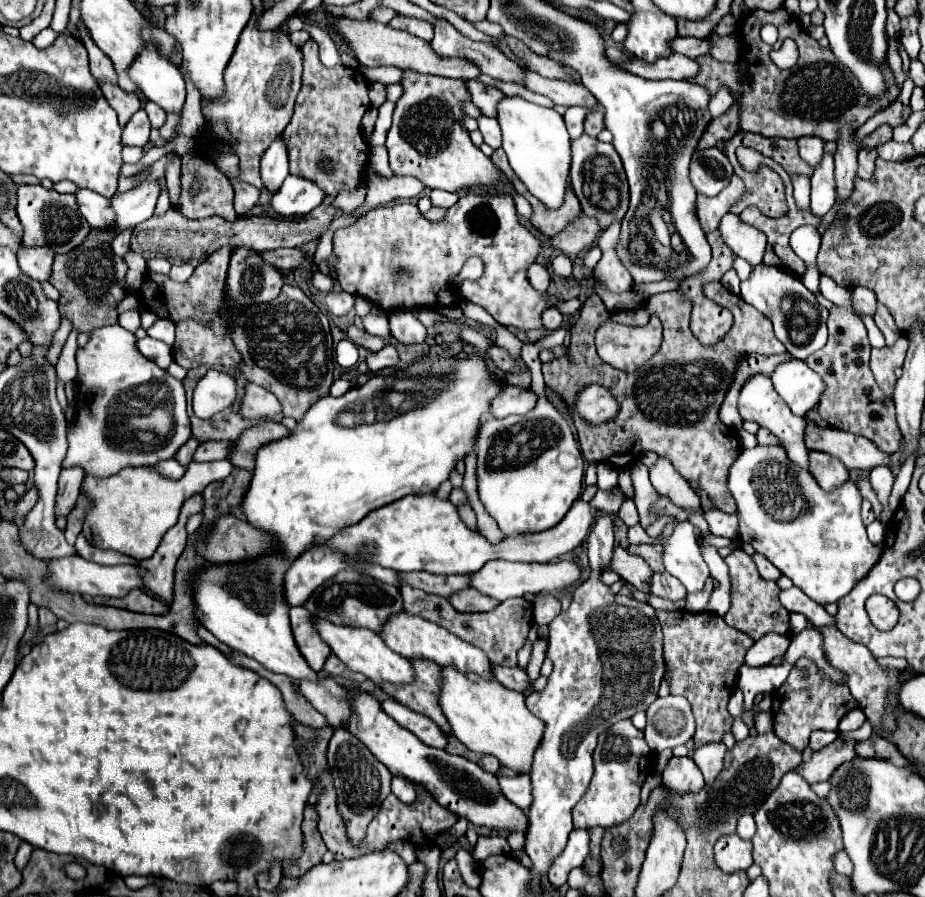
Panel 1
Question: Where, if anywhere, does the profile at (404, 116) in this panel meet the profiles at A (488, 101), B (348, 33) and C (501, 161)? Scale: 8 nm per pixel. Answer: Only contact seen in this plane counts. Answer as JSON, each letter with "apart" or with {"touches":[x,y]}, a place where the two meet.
{"A":{"touches":[468,90]},"B":{"touches":[433,74]},"C":{"touches":[495,164]}}

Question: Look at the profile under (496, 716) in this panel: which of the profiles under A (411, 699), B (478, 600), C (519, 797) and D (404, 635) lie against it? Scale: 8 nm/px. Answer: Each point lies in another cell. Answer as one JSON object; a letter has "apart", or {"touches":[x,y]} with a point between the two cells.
{"A":{"touches":[440,705]},"B":"apart","C":{"touches":[522,773]},"D":{"touches":[467,673]}}

